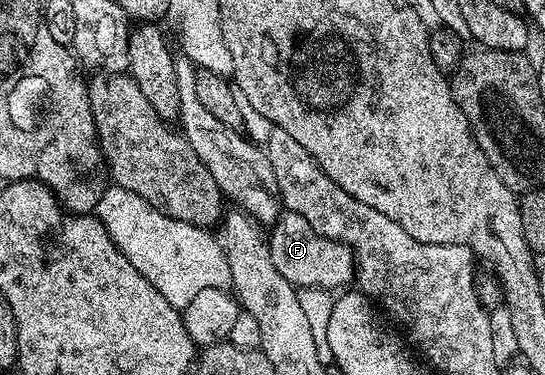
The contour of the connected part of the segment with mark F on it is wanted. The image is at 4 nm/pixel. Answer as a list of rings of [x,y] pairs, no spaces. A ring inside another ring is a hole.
[[[290,211],[280,212],[269,229],[269,244],[273,267],[289,279],[289,283],[300,290],[335,289],[342,290],[355,281],[355,255],[348,245],[322,237],[301,215]]]

